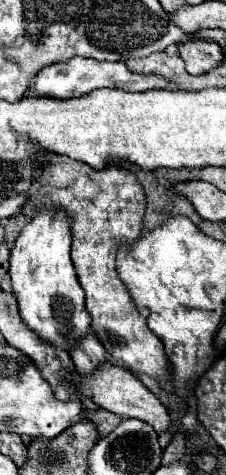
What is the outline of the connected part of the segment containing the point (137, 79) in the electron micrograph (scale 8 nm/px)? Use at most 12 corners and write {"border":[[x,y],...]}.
{"border":[[81,57],[37,73],[37,93],[83,97],[99,87],[177,89],[123,61]]}

